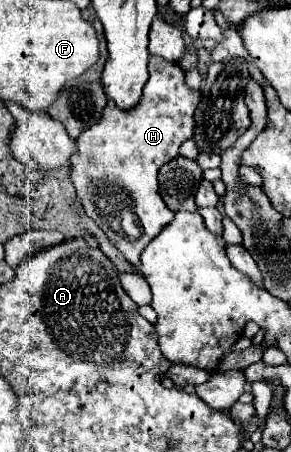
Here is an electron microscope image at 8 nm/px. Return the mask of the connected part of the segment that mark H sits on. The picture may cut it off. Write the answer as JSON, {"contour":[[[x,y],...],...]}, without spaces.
{"contour":[[[150,57],[148,73],[150,77],[144,85],[140,101],[128,111],[120,109],[114,101],[108,101],[102,111],[102,119],[80,133],[80,137],[76,139],[76,153],[70,157],[70,181],[86,215],[98,223],[112,245],[132,263],[140,261],[140,253],[144,251],[144,247],[174,219],[174,213],[160,197],[158,171],[164,163],[172,161],[178,155],[178,147],[184,143],[184,139],[192,137],[196,125],[194,111],[200,103],[200,93],[188,89],[184,71],[178,63],[166,61],[162,57]]]}

